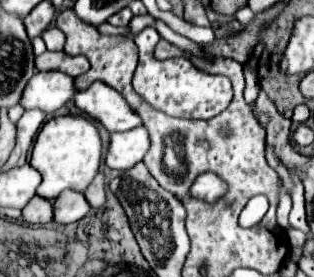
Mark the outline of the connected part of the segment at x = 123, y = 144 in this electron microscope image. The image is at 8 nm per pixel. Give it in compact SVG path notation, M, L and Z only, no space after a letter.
M135 127L125 133L111 133L111 145L107 151L107 167L127 171L137 165L149 151L149 133L145 127Z

